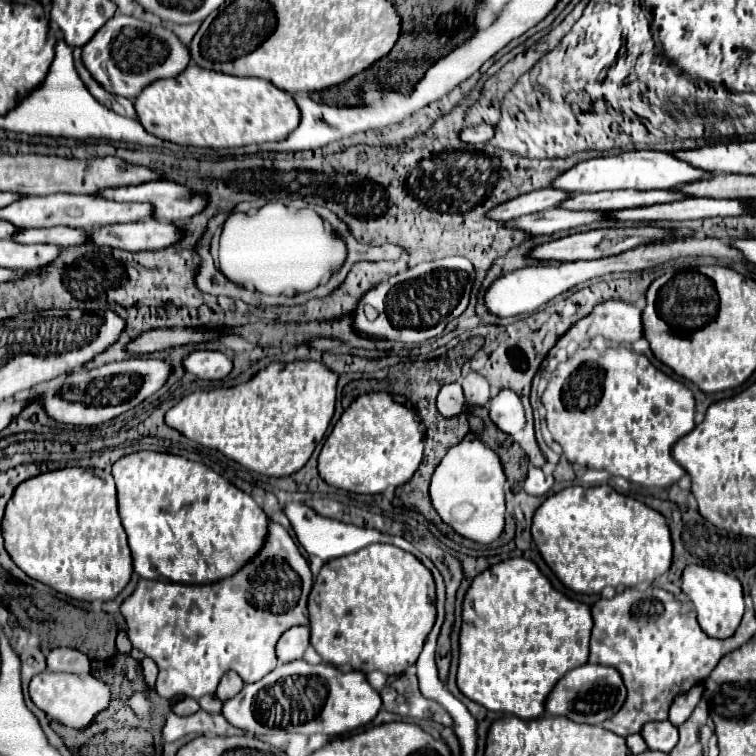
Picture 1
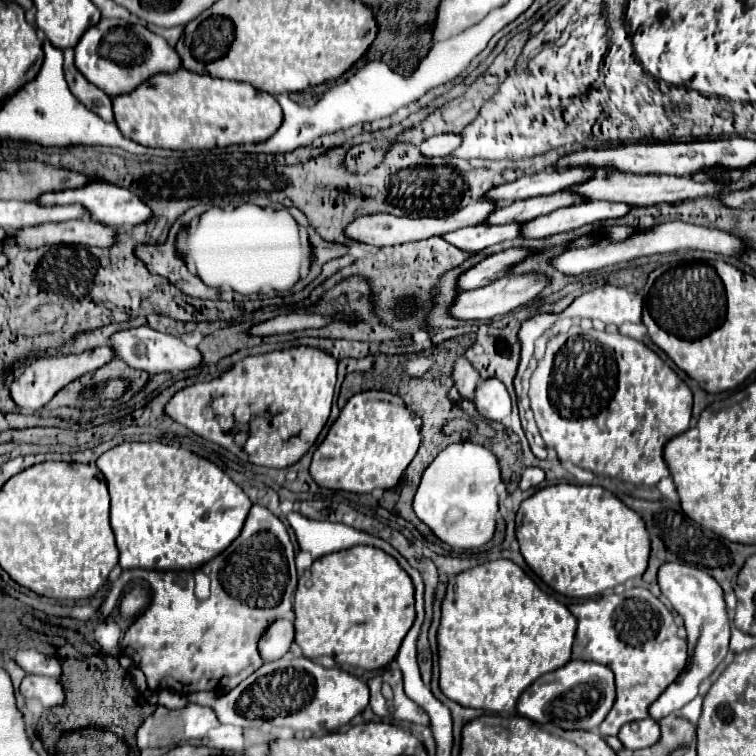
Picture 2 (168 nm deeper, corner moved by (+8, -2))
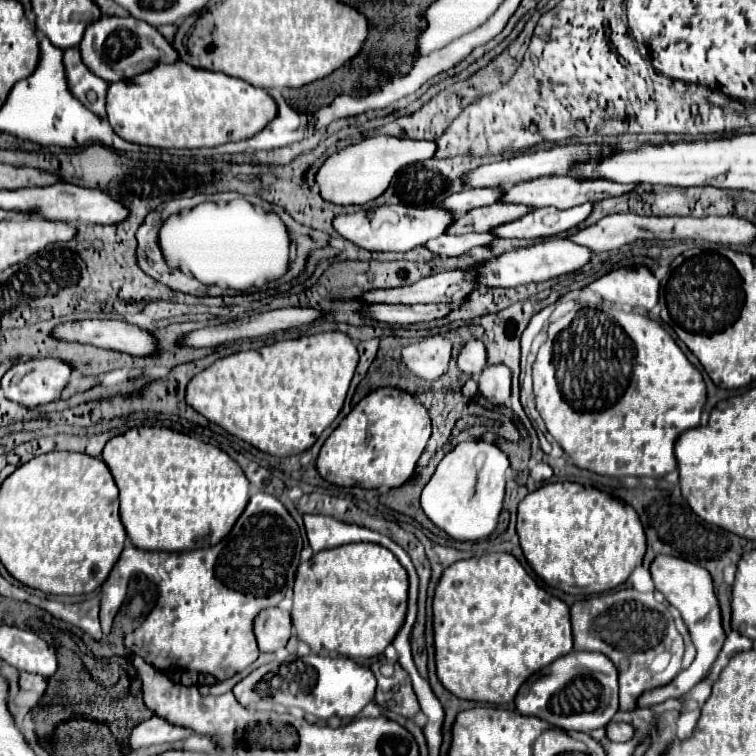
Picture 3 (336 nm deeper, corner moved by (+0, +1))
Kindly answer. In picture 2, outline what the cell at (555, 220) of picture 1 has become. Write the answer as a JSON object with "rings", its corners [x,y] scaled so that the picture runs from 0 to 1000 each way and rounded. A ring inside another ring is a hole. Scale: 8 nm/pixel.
{"rings":[[[636,296],[636,299],[610,302],[597,310],[589,310],[586,317],[607,331],[628,336],[644,325],[652,325],[665,317],[676,317],[676,315],[687,312],[687,304],[684,304],[687,299],[689,296],[668,296],[668,299],[639,299]]]}

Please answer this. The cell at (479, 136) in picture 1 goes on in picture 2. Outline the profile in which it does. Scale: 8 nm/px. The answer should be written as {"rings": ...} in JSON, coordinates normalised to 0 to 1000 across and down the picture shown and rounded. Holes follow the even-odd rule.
{"rings":[[[583,177],[583,180],[570,180],[567,185],[562,185],[557,190],[557,204],[562,206],[591,206],[599,201],[599,196],[604,198],[610,190],[610,180],[607,177]]]}

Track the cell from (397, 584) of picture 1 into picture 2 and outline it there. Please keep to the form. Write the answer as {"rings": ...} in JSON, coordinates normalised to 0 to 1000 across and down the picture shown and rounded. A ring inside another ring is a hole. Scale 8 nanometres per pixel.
{"rings":[[[467,722],[443,733],[419,738],[406,759],[396,765],[388,794],[390,810],[390,849],[406,870],[438,868],[448,881],[464,878],[483,886],[501,886],[522,870],[536,839],[549,820],[546,772],[525,741],[493,722]]]}

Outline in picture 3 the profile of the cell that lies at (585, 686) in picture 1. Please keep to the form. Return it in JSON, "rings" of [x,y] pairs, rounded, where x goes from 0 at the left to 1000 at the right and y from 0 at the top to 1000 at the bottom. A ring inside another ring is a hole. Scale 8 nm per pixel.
{"rings":[[[763,864],[731,874],[689,906],[681,922],[681,938],[689,946],[708,946],[718,954],[747,964],[782,970],[790,962],[800,962],[819,938],[819,906],[816,882],[798,864]]]}

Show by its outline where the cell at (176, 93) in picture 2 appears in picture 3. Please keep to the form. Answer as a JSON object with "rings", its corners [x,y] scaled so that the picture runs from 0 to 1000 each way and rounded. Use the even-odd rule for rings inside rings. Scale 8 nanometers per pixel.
{"rings":[[[242,81],[226,86],[208,86],[197,97],[187,97],[171,107],[157,107],[144,112],[142,123],[142,160],[173,189],[200,192],[200,194],[229,194],[231,197],[255,197],[255,194],[287,194],[303,187],[321,187],[351,171],[366,155],[366,134],[343,115],[303,102],[298,97],[258,91]]]}

